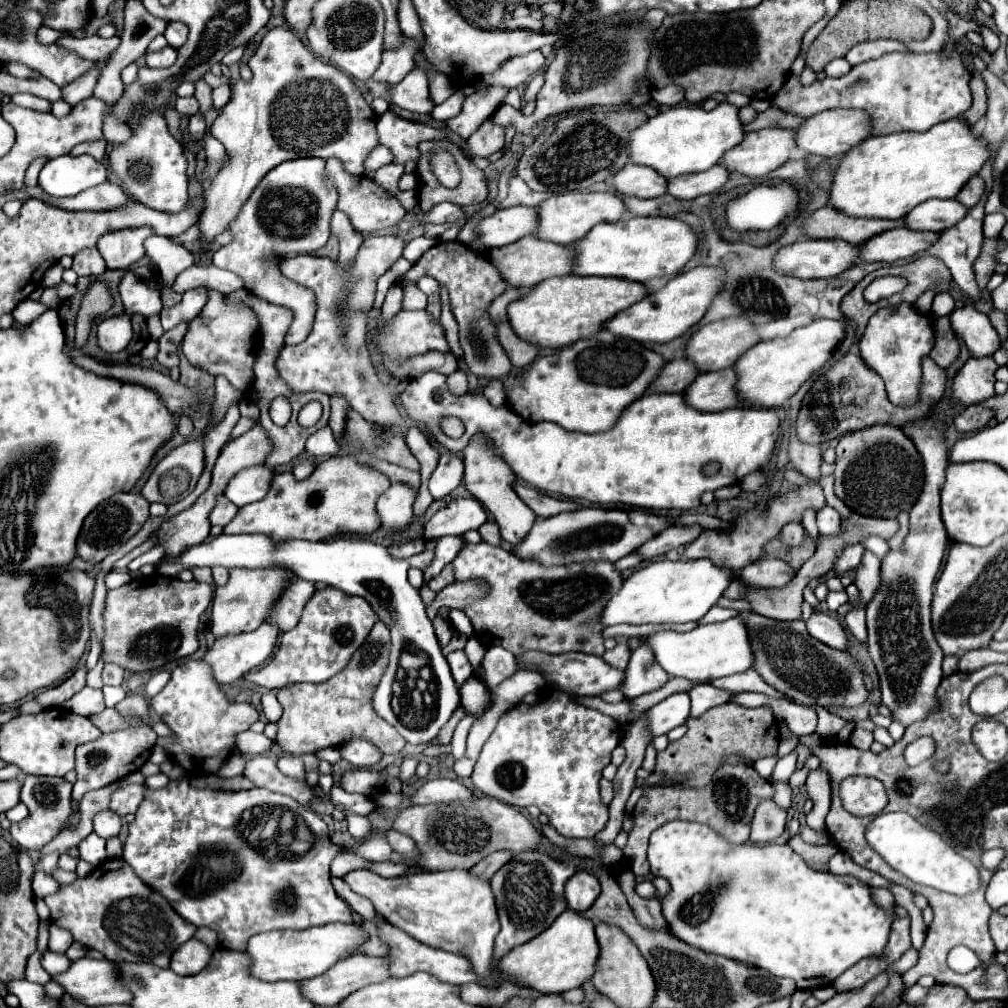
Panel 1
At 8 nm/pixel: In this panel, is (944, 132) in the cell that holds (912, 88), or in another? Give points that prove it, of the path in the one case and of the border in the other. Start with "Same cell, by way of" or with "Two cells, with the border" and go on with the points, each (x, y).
Two cells, with the border (872, 136), (890, 135), (891, 133), (900, 133), (901, 131), (928, 131), (933, 125), (960, 118)

